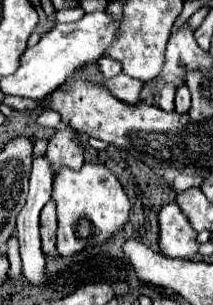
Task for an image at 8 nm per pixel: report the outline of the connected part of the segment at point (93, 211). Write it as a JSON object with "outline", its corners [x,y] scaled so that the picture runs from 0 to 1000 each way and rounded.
{"outline":[[[399,538],[380,557],[286,551],[249,597],[249,643],[268,669],[268,826],[296,846],[333,846],[380,820],[455,800],[493,800],[559,761],[606,721],[606,649],[577,610],[521,557],[465,538]]]}

